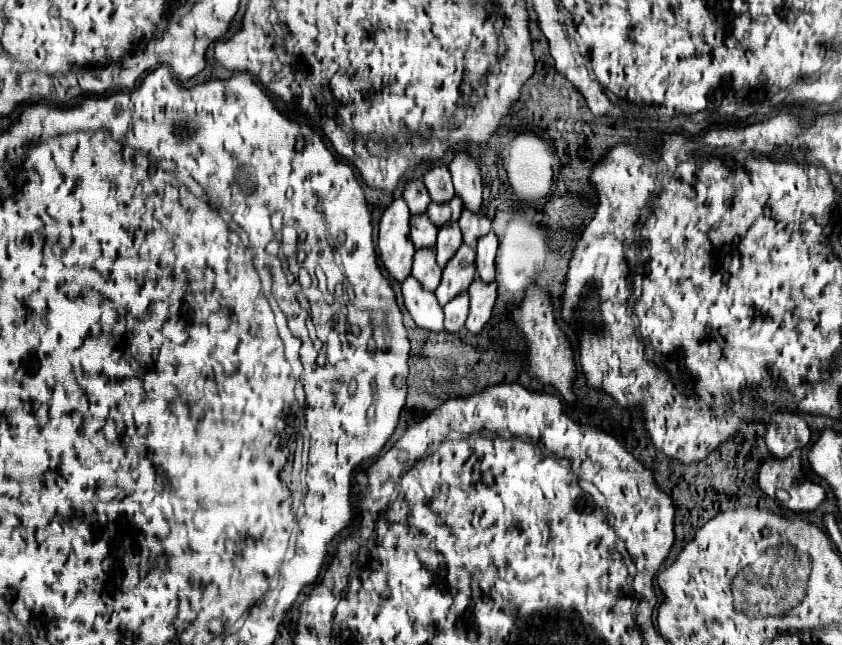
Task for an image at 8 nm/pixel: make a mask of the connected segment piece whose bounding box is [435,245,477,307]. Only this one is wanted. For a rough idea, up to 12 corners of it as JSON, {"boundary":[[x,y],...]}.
{"boundary":[[461,245],[435,297],[445,307],[475,279],[475,249]]}

